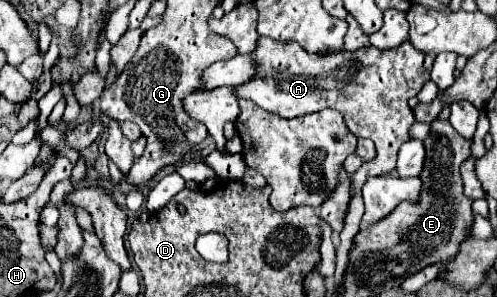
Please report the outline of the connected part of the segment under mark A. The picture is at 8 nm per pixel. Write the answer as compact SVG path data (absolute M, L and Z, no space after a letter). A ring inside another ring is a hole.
M260 37L254 57L258 57L258 77L236 87L240 97L252 99L258 107L286 119L322 109L336 109L342 113L352 135L368 137L376 145L376 157L370 163L364 163L352 175L352 197L344 217L344 229L338 235L340 245L336 245L336 257L348 257L364 213L360 189L368 177L386 175L394 169L398 149L410 139L408 131L414 123L414 113L408 107L408 99L416 97L424 83L430 81L430 69L436 55L418 53L408 40L398 49L386 53L376 47L366 47L358 53L334 53L320 57L306 53L300 45L294 45L294 41L282 45L278 41L270 41L268 37Z

